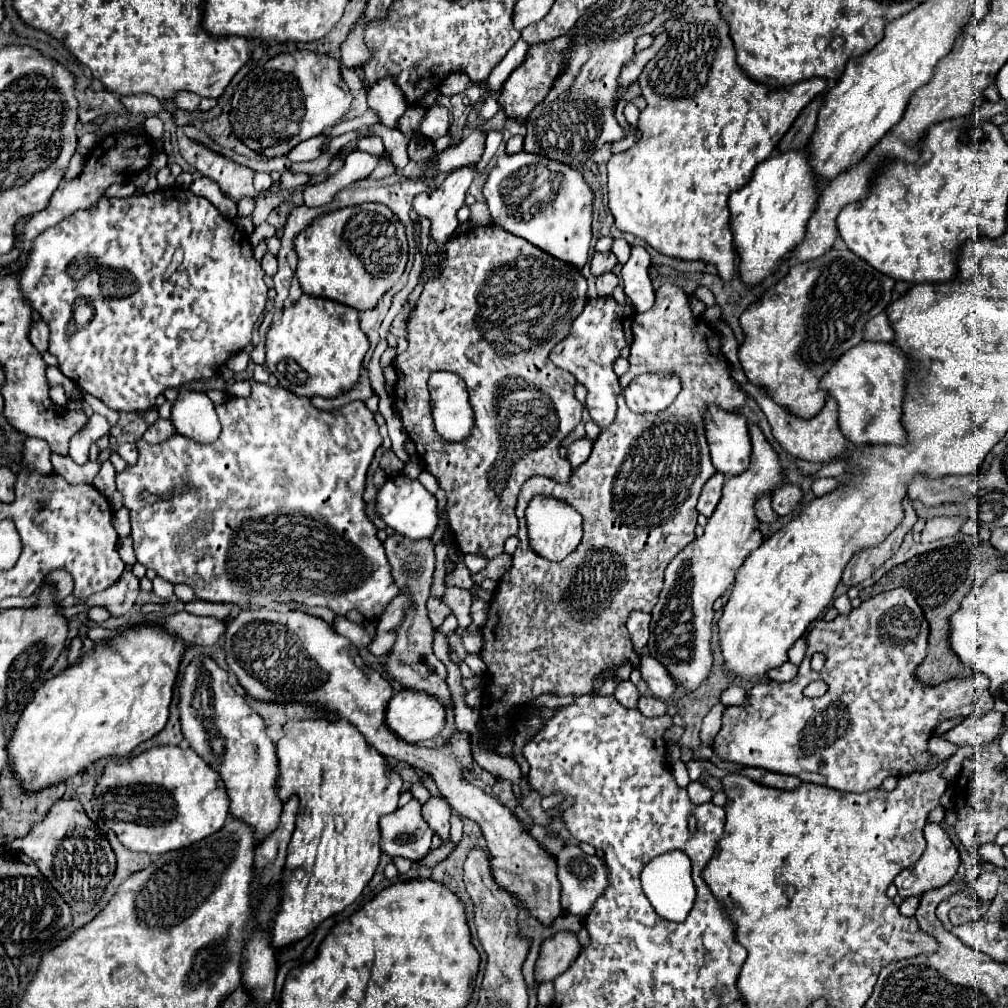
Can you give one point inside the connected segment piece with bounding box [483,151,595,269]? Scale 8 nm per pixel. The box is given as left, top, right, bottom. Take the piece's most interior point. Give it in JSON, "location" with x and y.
{"location":[562,227]}

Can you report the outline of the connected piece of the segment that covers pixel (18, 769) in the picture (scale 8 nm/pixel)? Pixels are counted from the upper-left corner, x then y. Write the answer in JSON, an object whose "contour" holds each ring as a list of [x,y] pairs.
{"contour":[[[153,625],[139,627],[113,641],[101,641],[89,647],[79,663],[47,679],[21,713],[5,747],[19,785],[27,793],[37,793],[37,789],[47,789],[49,785],[71,779],[103,757],[129,757],[139,743],[157,735],[169,717],[173,683],[183,651],[183,641],[171,637],[167,631]]]}

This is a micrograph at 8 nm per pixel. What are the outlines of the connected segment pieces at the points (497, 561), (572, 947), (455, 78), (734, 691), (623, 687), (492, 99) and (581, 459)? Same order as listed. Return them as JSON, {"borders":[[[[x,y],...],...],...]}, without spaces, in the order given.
{"borders":[[[[501,553],[499,557],[491,559],[489,565],[487,565],[481,573],[473,575],[473,581],[475,581],[475,583],[481,583],[485,577],[489,577],[489,579],[493,579],[493,581],[499,581],[499,579],[509,571],[509,565],[511,565],[511,563],[513,563],[513,555],[511,555],[511,553]]],[[[559,931],[557,935],[545,939],[535,963],[535,981],[543,983],[559,977],[577,959],[579,951],[579,939],[571,931]]],[[[451,73],[443,81],[443,85],[439,87],[439,91],[443,95],[457,95],[457,93],[465,93],[467,87],[471,87],[471,79],[467,75],[463,75],[463,73]]],[[[731,683],[721,694],[721,702],[725,707],[745,706],[748,703],[747,693],[744,689]]],[[[627,679],[627,681],[621,681],[615,689],[615,699],[625,705],[625,707],[637,707],[637,699],[639,699],[639,691],[637,687]]],[[[499,89],[499,91],[493,91],[493,93],[487,97],[487,101],[485,101],[485,105],[483,105],[481,113],[479,113],[479,121],[491,119],[491,117],[497,113],[497,109],[499,109],[499,103],[497,103],[499,95],[501,95],[501,89]]],[[[587,437],[575,441],[573,445],[569,445],[569,455],[567,455],[567,459],[569,459],[569,463],[571,463],[573,469],[577,469],[577,465],[583,465],[583,463],[589,459],[591,447],[593,447],[593,443],[591,443]]]]}

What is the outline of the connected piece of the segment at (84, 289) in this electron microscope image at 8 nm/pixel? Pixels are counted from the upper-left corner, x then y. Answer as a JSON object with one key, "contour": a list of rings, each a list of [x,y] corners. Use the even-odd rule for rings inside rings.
{"contour":[[[165,187],[165,191],[157,189],[147,195],[133,195],[133,197],[123,197],[123,199],[101,197],[101,201],[93,209],[77,211],[71,217],[63,219],[59,225],[41,233],[35,239],[29,261],[19,275],[21,275],[23,295],[31,301],[33,309],[49,323],[49,329],[51,329],[49,351],[59,359],[61,373],[73,379],[85,393],[91,393],[93,397],[101,399],[109,409],[115,409],[115,411],[149,409],[155,405],[155,399],[163,393],[163,389],[181,387],[183,383],[189,383],[195,379],[209,379],[217,375],[229,357],[243,351],[243,347],[251,343],[255,321],[261,315],[265,301],[267,301],[267,285],[263,283],[265,273],[253,257],[247,233],[243,233],[243,239],[239,241],[235,223],[231,219],[225,219],[215,209],[213,203],[209,203],[205,197],[197,197],[191,191],[183,191],[177,187]],[[81,255],[83,255],[83,277],[77,279],[75,267],[79,265]],[[81,303],[85,303],[85,321],[83,321],[83,315],[77,313]]]}

